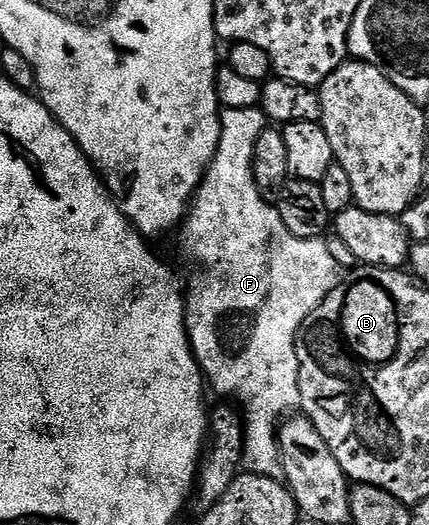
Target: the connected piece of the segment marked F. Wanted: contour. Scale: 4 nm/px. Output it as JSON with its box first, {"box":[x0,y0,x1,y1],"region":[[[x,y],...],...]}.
{"box":[180,108,340,478],"region":[[[261,108],[253,110],[222,110],[222,131],[220,132],[220,144],[216,148],[216,156],[212,164],[206,169],[198,191],[194,193],[192,205],[187,209],[185,219],[180,227],[182,234],[182,254],[194,265],[194,271],[190,274],[190,290],[185,295],[186,303],[186,335],[190,338],[190,349],[194,351],[194,358],[202,369],[205,381],[219,394],[219,399],[233,400],[240,407],[240,413],[244,423],[242,432],[242,466],[251,474],[278,478],[282,474],[282,457],[278,451],[278,427],[280,423],[291,413],[290,410],[299,405],[298,381],[300,380],[300,360],[296,360],[296,335],[298,329],[304,324],[308,315],[317,308],[321,302],[327,301],[340,281],[338,274],[338,262],[334,254],[325,246],[322,238],[297,238],[284,228],[284,220],[280,220],[280,212],[277,205],[271,204],[260,196],[260,192],[254,183],[252,176],[252,152],[256,148],[256,140],[260,140],[260,132],[268,129],[268,119]]]}

